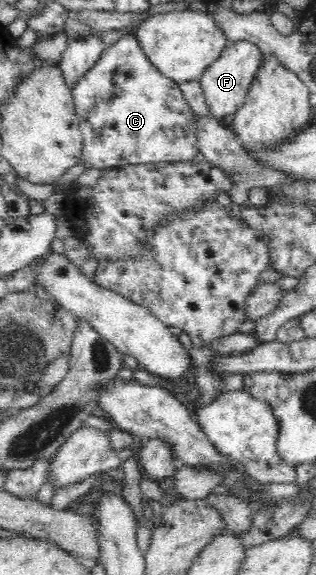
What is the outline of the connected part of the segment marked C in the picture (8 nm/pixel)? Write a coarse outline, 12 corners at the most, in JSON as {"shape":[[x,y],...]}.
{"shape":[[131,31],[71,92],[79,163],[190,162],[179,83]]}

